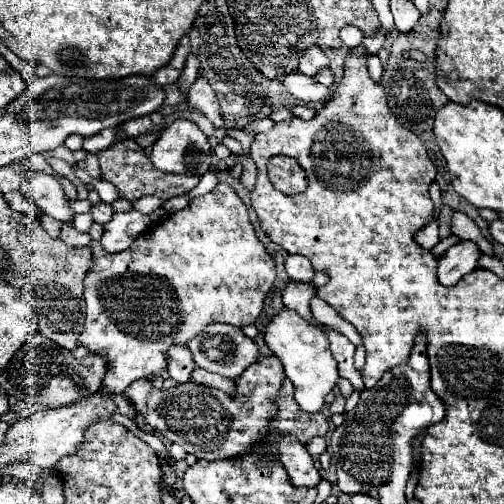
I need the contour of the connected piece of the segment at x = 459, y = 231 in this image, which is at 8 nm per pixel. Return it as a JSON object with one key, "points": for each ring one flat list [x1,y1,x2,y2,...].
{"points":[[454,212,452,214,452,222,450,222,450,230,452,230,452,234,456,234,462,240,472,240,474,244,478,244,478,248,482,252,492,254,492,244,488,244,488,240,484,240,484,236,480,234,478,226,466,214]]}

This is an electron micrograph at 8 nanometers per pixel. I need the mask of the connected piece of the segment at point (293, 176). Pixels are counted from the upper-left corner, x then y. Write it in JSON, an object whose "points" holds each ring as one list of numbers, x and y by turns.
{"points":[[272,156,268,162,268,176,276,190,282,194,298,194,306,190,306,174,294,158,288,156]]}

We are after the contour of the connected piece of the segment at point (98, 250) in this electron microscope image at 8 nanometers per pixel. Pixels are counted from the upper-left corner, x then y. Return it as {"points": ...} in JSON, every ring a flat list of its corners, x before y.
{"points":[[218,184,214,190,210,190,208,194,202,194,202,196,196,196,188,208,184,210,178,210,178,212,172,212,168,218,160,220,158,224,150,226,150,230,146,230,146,234,140,234,138,236,138,242,134,242,134,246,122,250,122,252,116,252,116,254,110,254,102,248,100,242,90,242,90,248,92,248,92,258,94,258,94,264,90,268,90,272,86,274,84,278,84,300,86,300,86,320,84,320,84,330,82,334,78,336,78,344,84,346,88,350,88,354,96,354,100,358,106,360,106,376,102,380,102,388,98,390,98,394,102,396,112,396,112,394,122,394,126,390,126,386,130,386,130,382,134,380,140,380,140,378,150,378,150,376,156,376,160,374,164,368,166,368,166,350,170,346,176,346,176,344,186,344,190,338,194,338,206,324,210,322,226,322,226,324,234,324,238,328,242,326,248,326,248,324,254,324,254,320,260,316,262,312,262,306,264,306,264,298,276,278,276,270,274,270,274,258,266,252,264,244,258,240,256,232,254,232,254,226,250,224,248,220,248,208,244,206,244,202,238,198,238,194,228,186,228,184]]}

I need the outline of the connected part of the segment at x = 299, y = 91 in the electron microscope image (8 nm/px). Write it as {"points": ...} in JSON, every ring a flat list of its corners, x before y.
{"points":[[290,72,286,76,282,76,282,84,286,86,286,90,302,100,302,102,324,102,328,100,328,88,318,84,314,78,304,76,300,72]]}

